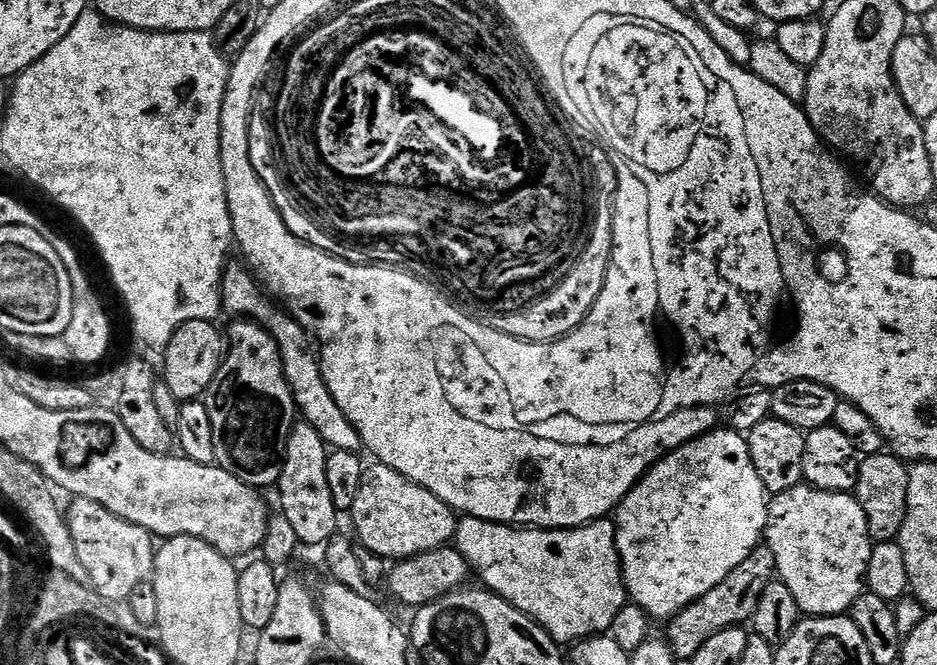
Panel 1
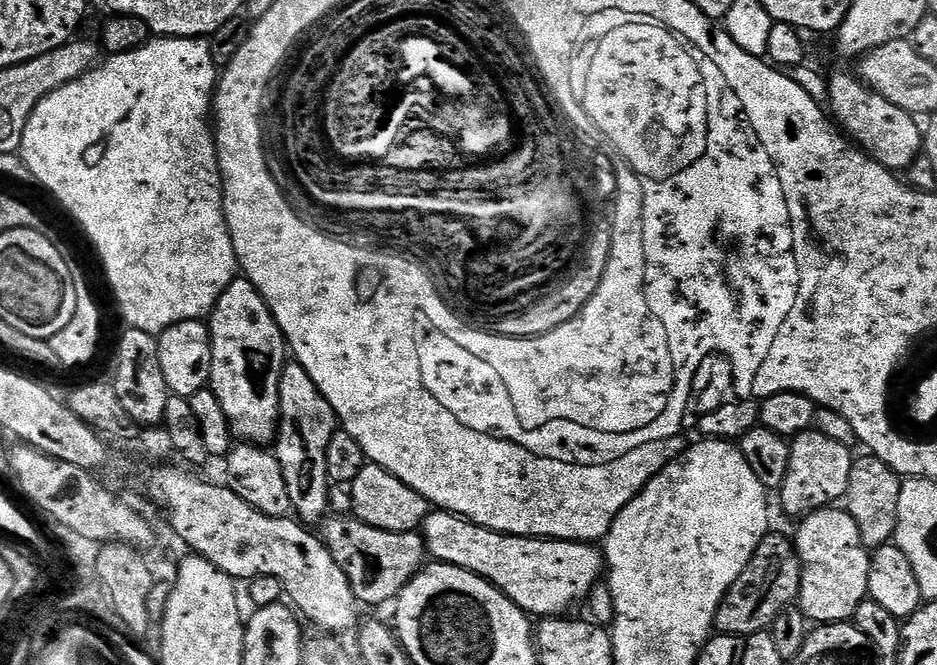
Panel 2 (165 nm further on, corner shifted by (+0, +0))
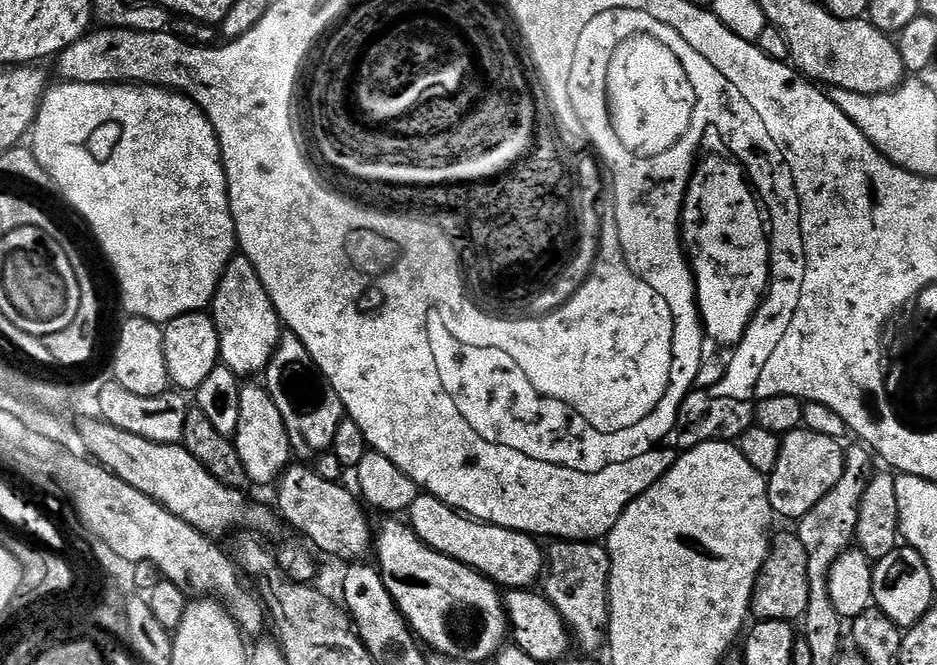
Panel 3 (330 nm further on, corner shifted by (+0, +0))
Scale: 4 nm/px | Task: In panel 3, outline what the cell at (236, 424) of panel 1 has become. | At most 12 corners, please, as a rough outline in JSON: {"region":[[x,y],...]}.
{"region":[[243,254],[210,305],[220,358],[256,378],[280,345],[280,315]]}

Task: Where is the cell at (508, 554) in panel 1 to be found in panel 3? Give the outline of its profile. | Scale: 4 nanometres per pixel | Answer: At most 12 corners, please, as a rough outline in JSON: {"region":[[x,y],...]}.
{"region":[[436,496],[406,513],[417,538],[504,590],[531,589],[537,537],[473,520]]}

